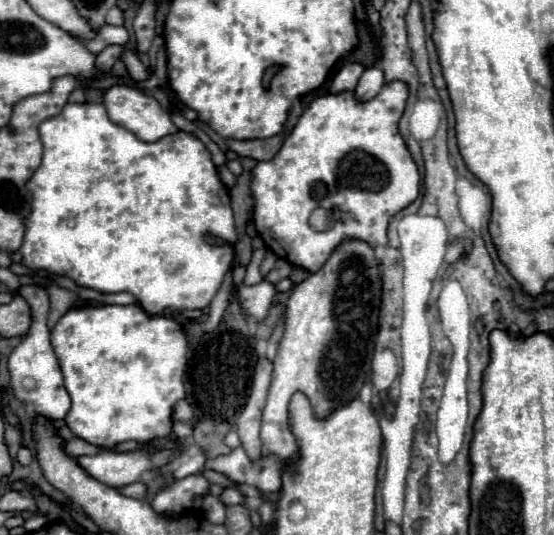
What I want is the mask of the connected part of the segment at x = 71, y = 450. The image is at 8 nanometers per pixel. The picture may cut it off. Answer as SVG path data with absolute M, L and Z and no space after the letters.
M73 438L73 440L65 440L65 442L63 442L63 450L65 450L71 458L77 458L77 456L83 456L83 454L95 454L95 452L99 452L99 450L103 450L103 448L97 448L97 446L89 444L89 442L83 442L81 438Z

